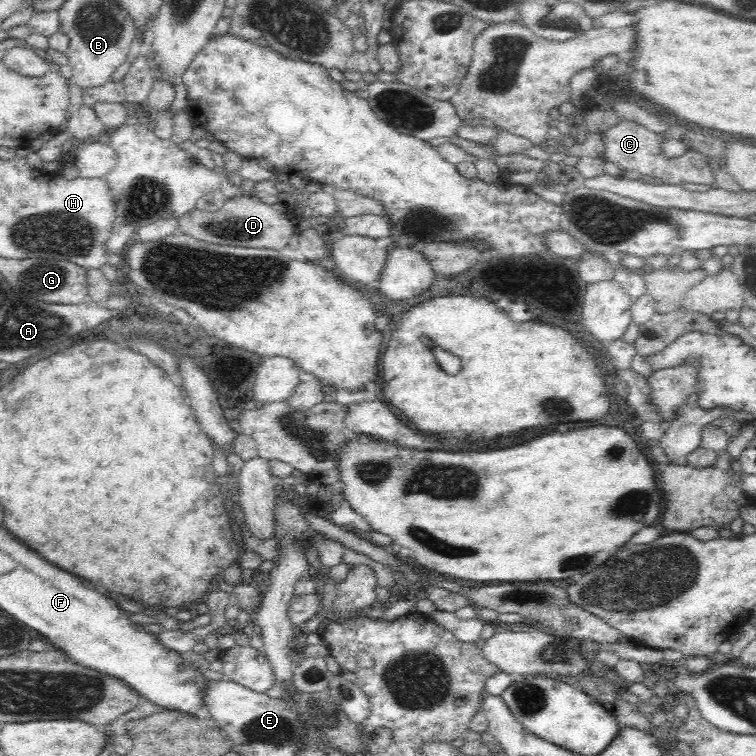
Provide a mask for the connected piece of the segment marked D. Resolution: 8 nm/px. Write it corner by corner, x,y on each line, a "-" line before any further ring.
255,196
233,197
216,212
194,209
179,220
179,228
181,234
209,244
288,251
289,241
300,231
296,222
288,220
287,212
281,205
266,205

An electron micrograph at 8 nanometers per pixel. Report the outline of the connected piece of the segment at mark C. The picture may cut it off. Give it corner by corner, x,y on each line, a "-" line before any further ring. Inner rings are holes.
620,121
616,126
609,128
602,134
605,151
604,160
617,164
623,171
638,172
643,176
652,176
655,182
668,184
670,186
711,185
715,182
714,171
709,159
698,151
687,151
684,155
669,158
662,154
662,143
666,141
667,135
654,133
645,126
636,122

